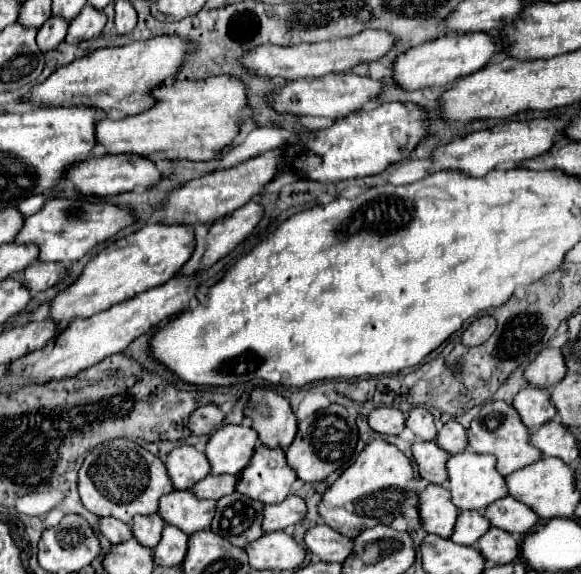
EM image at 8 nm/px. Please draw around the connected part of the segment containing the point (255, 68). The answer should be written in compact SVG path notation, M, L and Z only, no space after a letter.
M385 30L359 32L351 38L339 38L335 42L317 42L317 44L297 44L297 46L257 46L247 52L243 66L259 76L281 76L285 80L315 78L331 72L347 72L361 62L375 62L383 58L395 46L395 36Z

